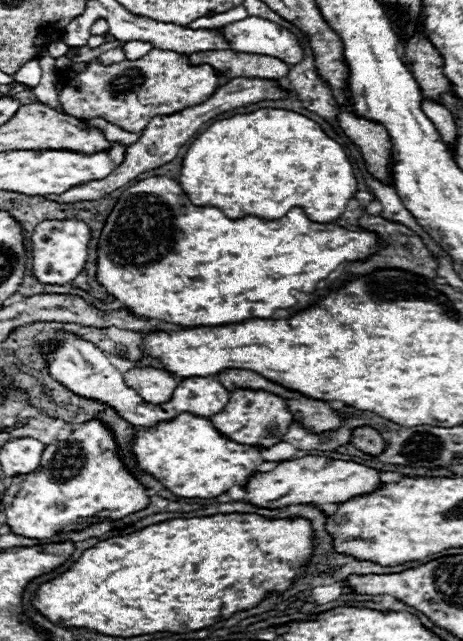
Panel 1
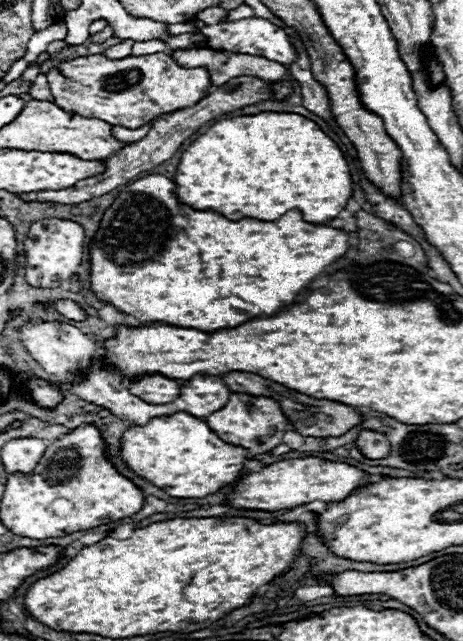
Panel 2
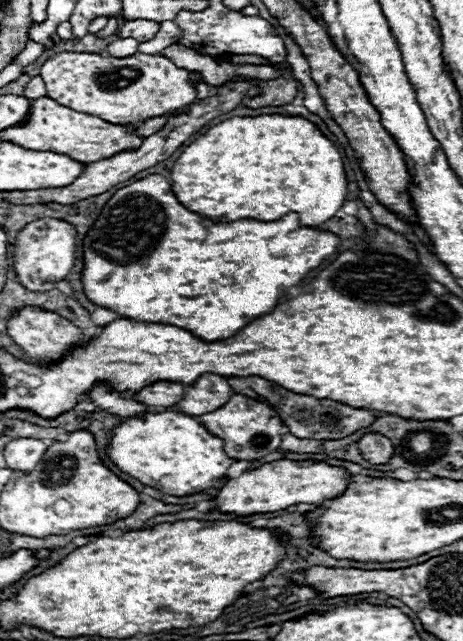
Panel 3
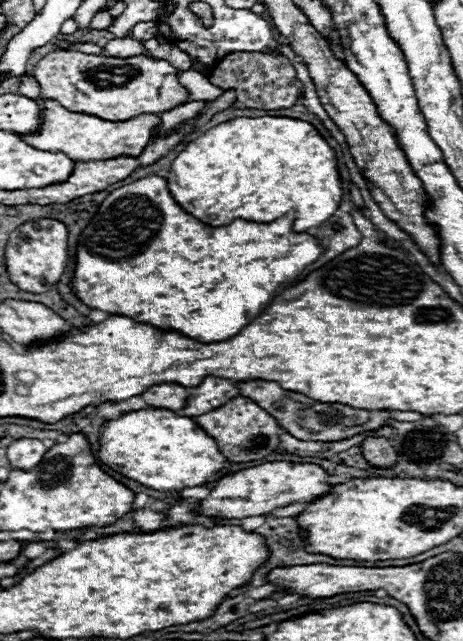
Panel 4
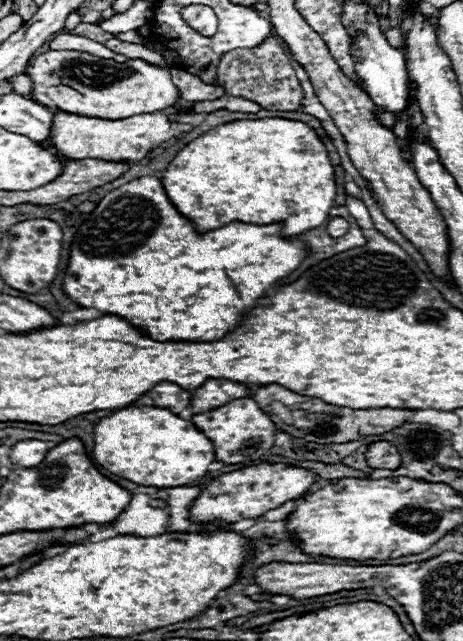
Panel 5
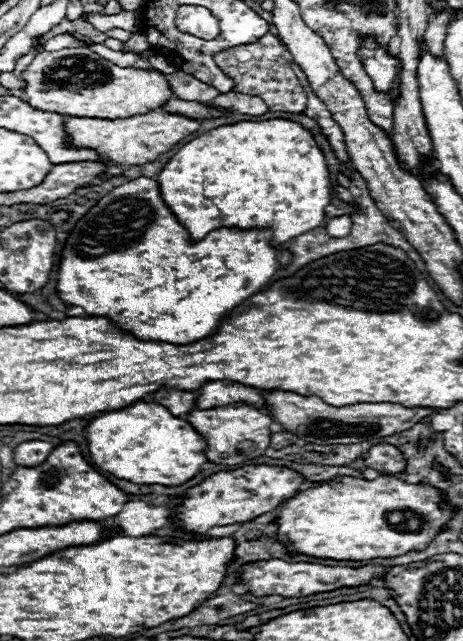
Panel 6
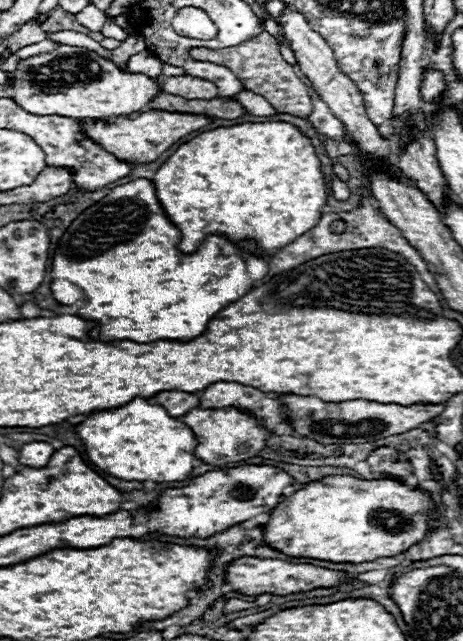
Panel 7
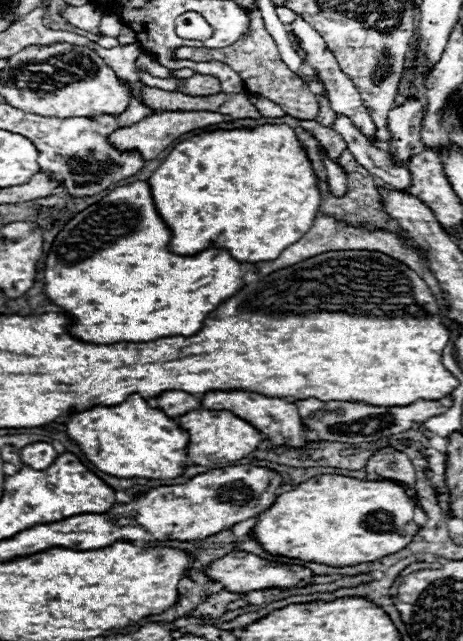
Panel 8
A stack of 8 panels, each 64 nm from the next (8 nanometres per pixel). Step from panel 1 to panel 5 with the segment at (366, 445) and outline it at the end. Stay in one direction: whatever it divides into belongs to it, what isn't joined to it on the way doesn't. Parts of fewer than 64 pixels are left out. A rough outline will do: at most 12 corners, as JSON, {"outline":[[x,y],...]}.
{"outline":[[386,440],[366,448],[370,468],[396,470],[400,452]]}

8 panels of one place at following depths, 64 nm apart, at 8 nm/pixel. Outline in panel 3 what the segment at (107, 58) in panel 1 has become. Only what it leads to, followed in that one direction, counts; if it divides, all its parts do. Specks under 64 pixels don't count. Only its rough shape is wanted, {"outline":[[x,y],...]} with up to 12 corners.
{"outline":[[132,38],[112,42],[106,52],[112,58],[136,54],[138,42]]}

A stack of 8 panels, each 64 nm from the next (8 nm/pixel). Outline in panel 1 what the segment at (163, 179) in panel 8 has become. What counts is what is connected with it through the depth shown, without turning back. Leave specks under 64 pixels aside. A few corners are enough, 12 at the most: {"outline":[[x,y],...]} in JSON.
{"outline":[[314,120],[214,122],[178,178],[196,206],[342,216],[358,182]]}

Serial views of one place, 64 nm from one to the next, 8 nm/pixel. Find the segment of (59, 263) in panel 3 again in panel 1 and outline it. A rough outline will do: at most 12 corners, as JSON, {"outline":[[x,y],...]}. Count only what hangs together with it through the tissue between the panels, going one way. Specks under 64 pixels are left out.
{"outline":[[46,220],[32,232],[32,274],[70,284],[86,266],[90,228]]}

